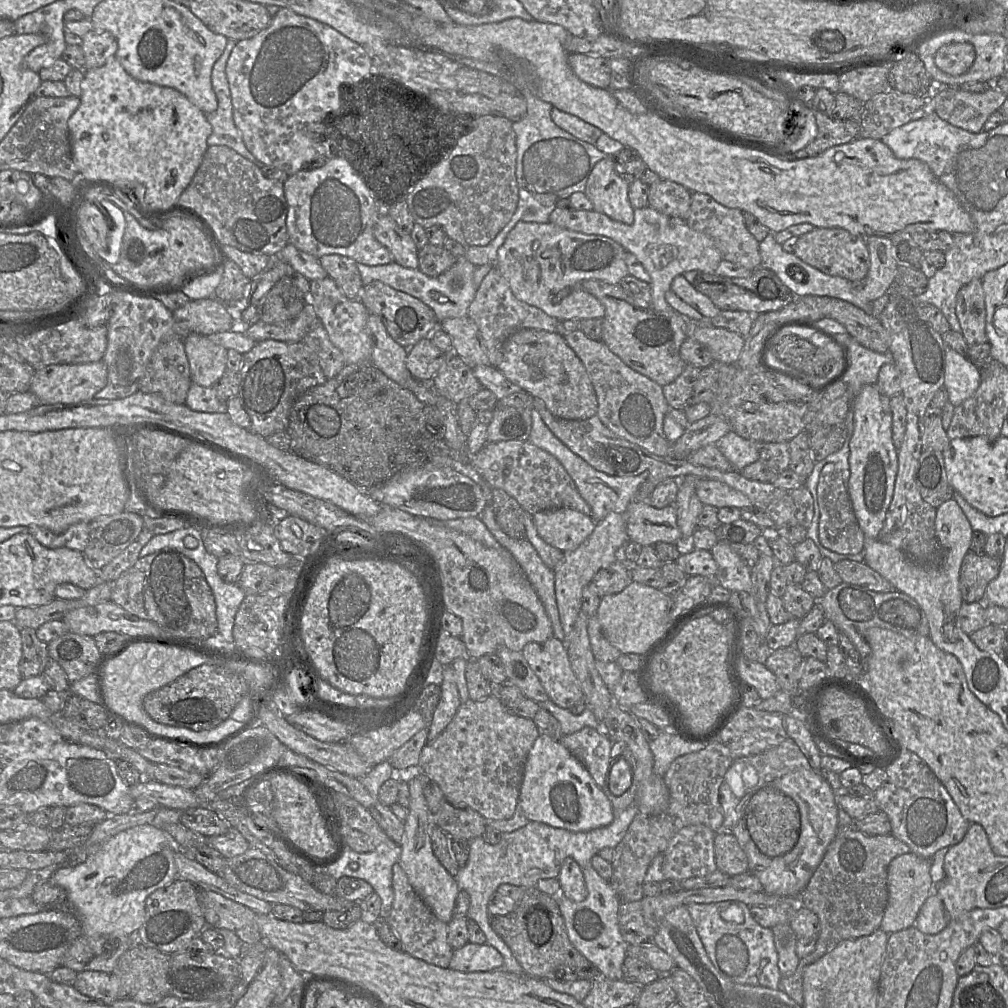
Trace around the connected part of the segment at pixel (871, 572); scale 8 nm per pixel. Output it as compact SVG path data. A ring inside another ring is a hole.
M842 560L835 563L835 570L843 582L859 585L875 592L891 592L892 584L865 562Z

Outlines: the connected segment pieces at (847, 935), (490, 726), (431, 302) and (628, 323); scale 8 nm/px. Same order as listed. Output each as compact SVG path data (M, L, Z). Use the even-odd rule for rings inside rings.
M856 828L838 830L838 835L827 848L821 863L799 896L799 905L819 918L820 933L816 947L813 952L800 959L793 975L781 977L779 990L803 1007L805 969L839 943L868 936L880 929L888 902L888 866L895 857L909 852L909 846L891 834L869 836Z
M492 694L481 701L469 699L442 733L423 747L417 770L439 785L446 800L466 804L488 821L509 819L519 802L528 754L539 735L532 719L511 713Z
M465 256L456 258L456 262L449 269L436 277L430 277L424 274L419 268L407 268L394 261L377 266L357 263L357 267L364 286L373 281L380 281L395 290L409 294L431 308L438 323L440 323L447 318L461 318L468 316L468 309L475 297L477 288L494 266L494 264L474 266ZM440 296L447 297L447 302L440 303L438 301Z
M584 280L580 283L580 287L585 290L586 292L595 296L600 303L605 308L605 314L603 317L603 327L602 327L602 337L601 340L607 345L607 347L612 351L615 355L617 355L627 366L629 366L634 371L648 377L649 379L653 380L660 386L665 386L667 384L672 383L676 380L676 378L682 373L683 369L685 368L686 364L680 357L680 346L686 339L686 322L683 315L679 313L662 313L660 311L656 311L651 308L651 305L646 303L638 303L632 297L630 297L619 284L609 284L600 280Z

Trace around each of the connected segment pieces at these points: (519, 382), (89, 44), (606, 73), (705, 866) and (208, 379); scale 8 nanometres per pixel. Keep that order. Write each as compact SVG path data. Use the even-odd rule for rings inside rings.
M535 329L516 331L505 341L497 369L510 382L540 399L557 418L585 420L597 413L596 393L583 363L563 336L556 332Z
M92 29L82 37L81 47L85 57L84 70L90 70L103 66L110 57L115 56L118 44L117 40L111 33Z
M569 53L568 64L583 82L596 88L609 89L611 70L609 59L588 54Z
M702 824L680 829L663 852L662 872L665 880L683 881L715 872L715 835Z
M197 333L186 335L183 344L192 383L212 387L227 369L228 350Z

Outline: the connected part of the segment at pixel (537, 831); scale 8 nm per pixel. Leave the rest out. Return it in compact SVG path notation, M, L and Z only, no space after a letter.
M631 803L624 810L613 810L613 821L604 827L589 831L575 832L552 827L543 822L530 821L525 826L509 833L502 833L501 841L490 845L481 837L469 841L469 858L464 867L460 867L454 877L459 886L469 894L470 906L466 917L474 920L486 936L486 943L497 949L504 959L504 970L524 974L521 965L513 956L509 946L500 938L490 925L488 902L501 884L512 884L524 888L535 887L540 879L557 878L564 860L573 858L579 866L591 865L595 854L605 848L615 848L623 839L629 825L638 813L635 803Z

